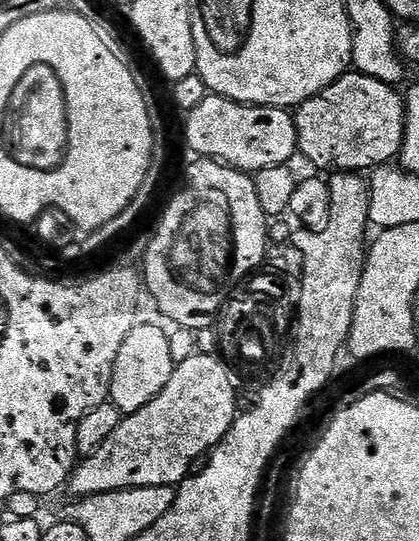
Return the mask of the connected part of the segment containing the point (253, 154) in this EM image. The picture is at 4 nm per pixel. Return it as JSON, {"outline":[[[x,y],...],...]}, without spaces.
{"outline":[[[210,95],[195,107],[185,118],[185,141],[189,149],[201,159],[220,161],[223,165],[230,165],[242,173],[255,175],[260,169],[289,165],[292,157],[298,156],[297,147],[297,122],[294,114],[285,107],[271,105],[244,105],[226,97]]]}

